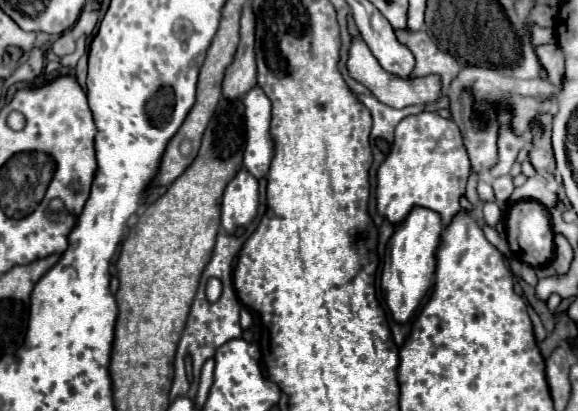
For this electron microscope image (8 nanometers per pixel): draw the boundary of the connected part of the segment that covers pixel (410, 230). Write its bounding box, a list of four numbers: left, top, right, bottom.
[382,206,444,322]

